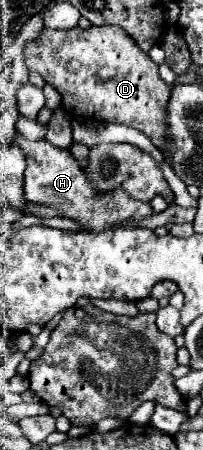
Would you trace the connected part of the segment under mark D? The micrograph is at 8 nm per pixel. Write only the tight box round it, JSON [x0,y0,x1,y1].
[24,26,170,148]

